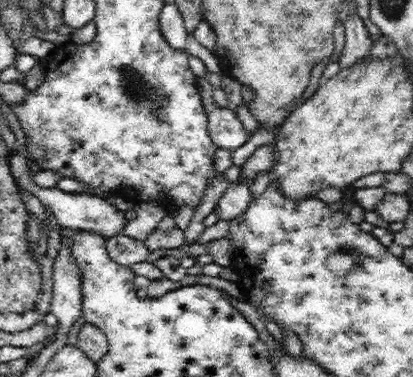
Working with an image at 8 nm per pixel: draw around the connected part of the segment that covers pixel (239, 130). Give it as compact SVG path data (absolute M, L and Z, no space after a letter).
M207 78L198 79L197 86L203 96L206 110L208 111L208 134L217 149L225 149L230 152L239 149L243 143L247 143L249 134L243 129L243 124L237 114L227 108L213 108L211 106L211 91L214 87Z

